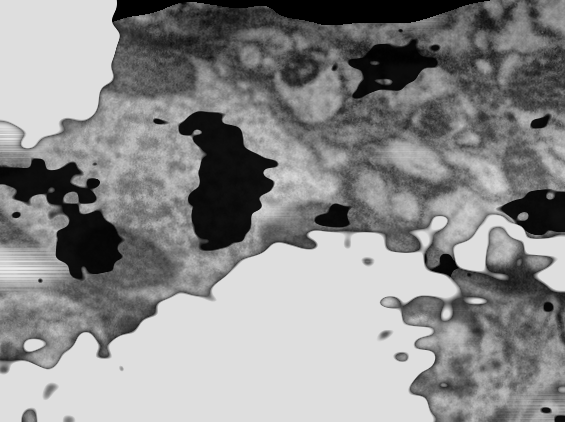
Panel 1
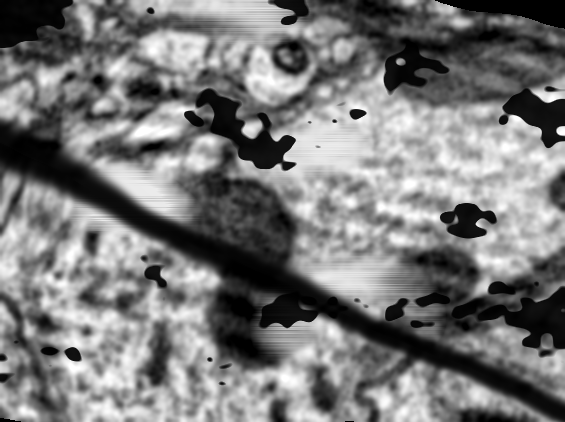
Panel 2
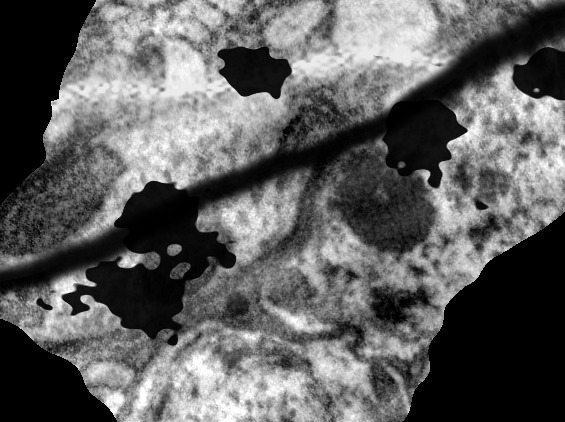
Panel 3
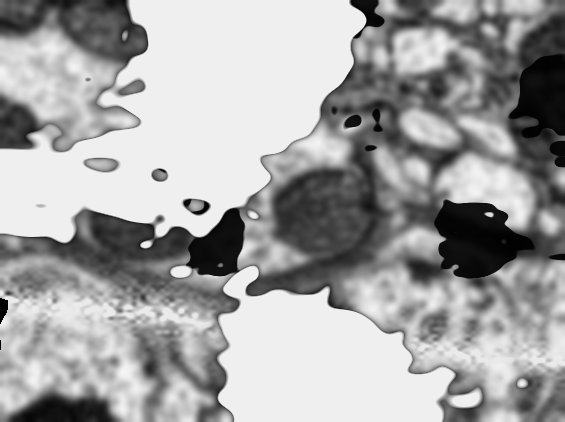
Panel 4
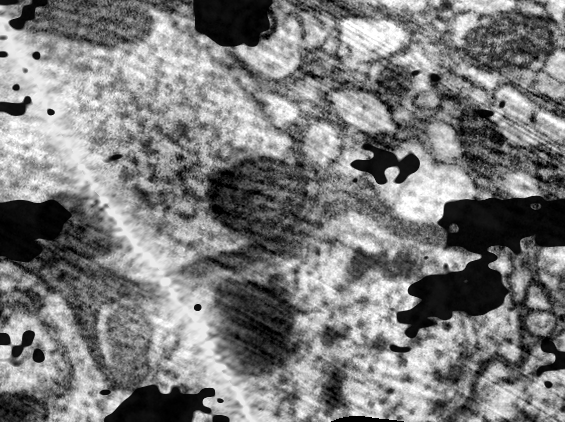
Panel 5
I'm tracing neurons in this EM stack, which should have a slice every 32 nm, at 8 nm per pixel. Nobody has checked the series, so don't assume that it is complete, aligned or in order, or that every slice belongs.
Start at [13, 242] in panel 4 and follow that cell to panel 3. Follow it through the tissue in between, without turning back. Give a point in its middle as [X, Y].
[111, 373]

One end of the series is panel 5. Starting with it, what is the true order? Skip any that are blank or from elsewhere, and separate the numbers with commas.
5, 2, 1, 3, 4

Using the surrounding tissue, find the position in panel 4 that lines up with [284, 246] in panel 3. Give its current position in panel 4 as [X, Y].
[211, 297]

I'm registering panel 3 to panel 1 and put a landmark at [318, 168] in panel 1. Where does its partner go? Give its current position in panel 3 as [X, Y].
[255, 104]

